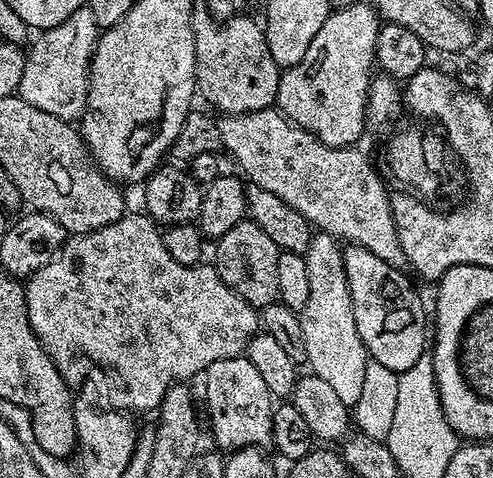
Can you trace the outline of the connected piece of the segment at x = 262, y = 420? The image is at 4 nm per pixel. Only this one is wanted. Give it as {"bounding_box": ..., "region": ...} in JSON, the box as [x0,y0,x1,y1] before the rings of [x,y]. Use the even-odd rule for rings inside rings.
{"bounding_box":[203,356,274,451],"region":[[[247,356],[231,357],[230,359],[218,359],[203,374],[204,397],[208,400],[208,417],[212,420],[212,437],[216,440],[215,448],[220,451],[235,451],[249,447],[264,447],[272,439],[272,410],[274,398],[262,375],[250,363]]]}

